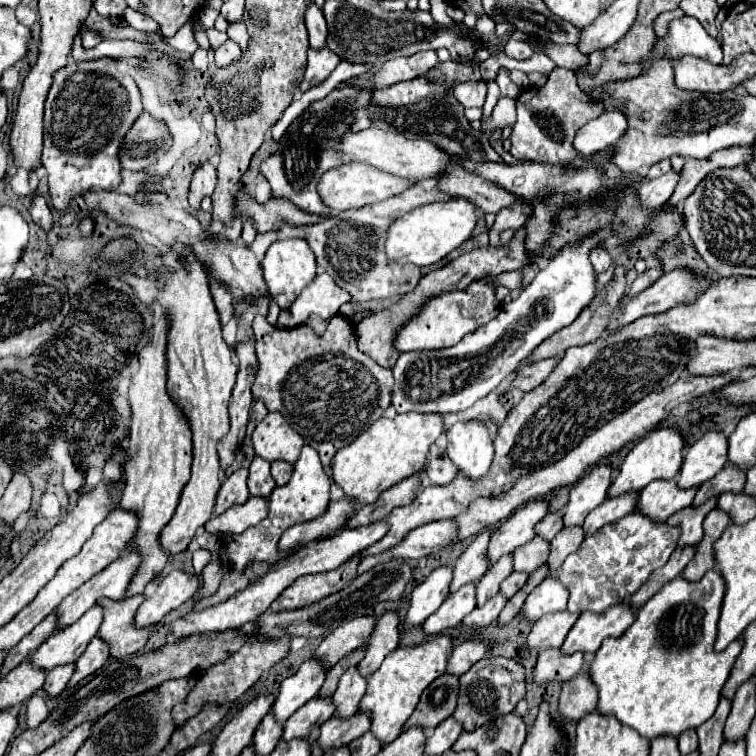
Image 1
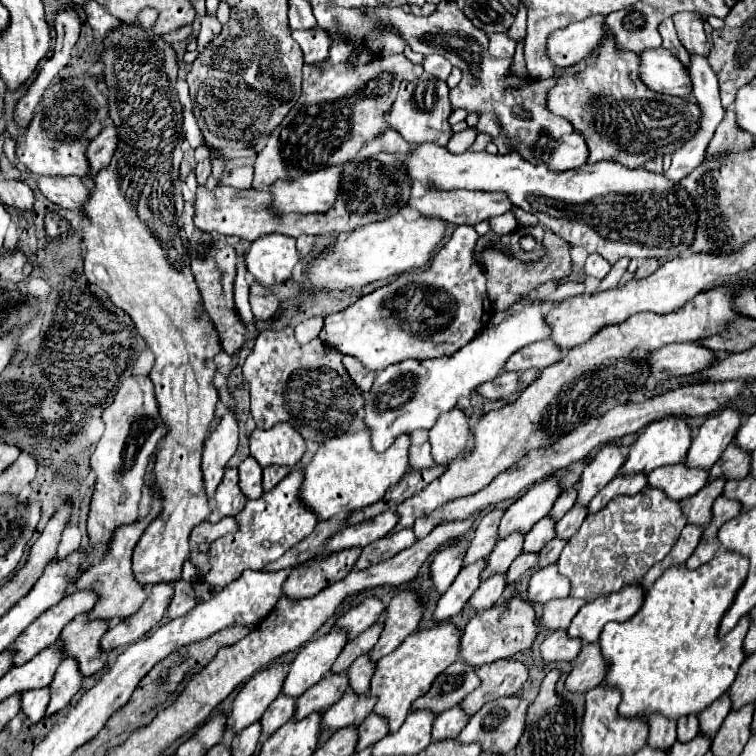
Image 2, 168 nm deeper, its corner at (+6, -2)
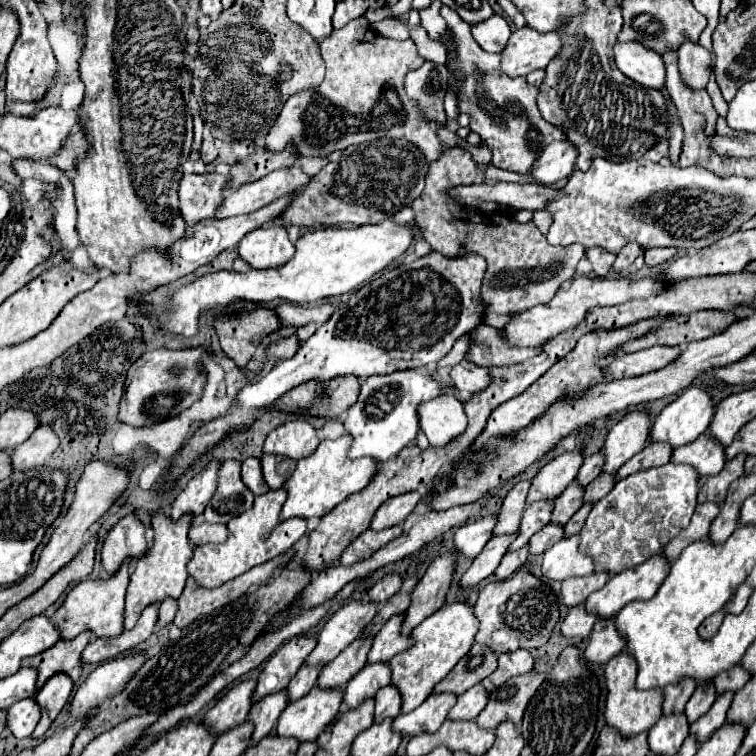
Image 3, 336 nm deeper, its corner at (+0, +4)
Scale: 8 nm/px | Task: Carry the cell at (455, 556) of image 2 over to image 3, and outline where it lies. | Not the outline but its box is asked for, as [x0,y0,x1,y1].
[455,513,497,557]

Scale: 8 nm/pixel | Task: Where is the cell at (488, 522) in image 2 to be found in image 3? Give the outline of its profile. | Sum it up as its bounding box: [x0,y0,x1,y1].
[495,481,531,535]

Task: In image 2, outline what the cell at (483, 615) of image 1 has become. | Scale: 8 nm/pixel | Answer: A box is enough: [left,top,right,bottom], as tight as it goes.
[469,575,505,611]

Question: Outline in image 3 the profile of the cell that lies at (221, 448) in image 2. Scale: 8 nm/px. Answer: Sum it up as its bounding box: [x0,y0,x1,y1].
[169,463,221,519]

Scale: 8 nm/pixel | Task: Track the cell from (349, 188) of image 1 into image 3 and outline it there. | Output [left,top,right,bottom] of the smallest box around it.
[217,165,311,219]

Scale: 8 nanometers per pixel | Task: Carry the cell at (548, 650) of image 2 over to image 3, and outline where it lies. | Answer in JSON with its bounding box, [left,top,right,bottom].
[561,605,597,639]

